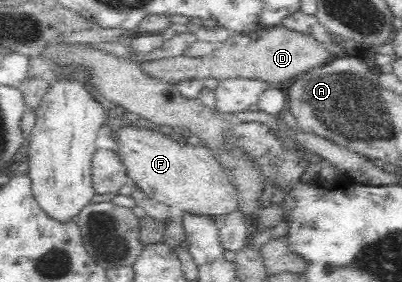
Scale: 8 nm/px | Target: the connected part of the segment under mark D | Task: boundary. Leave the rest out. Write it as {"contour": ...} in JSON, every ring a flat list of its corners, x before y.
{"contour":[[283,25,271,28,261,28,259,31,231,33,230,36,205,57,189,57,185,54,170,57,167,59,158,59,157,61,141,62,141,70,149,76,157,77,170,84,179,84,187,79,205,80,212,77,218,80,231,78,258,79,271,82,275,86,287,84,297,75,311,70,314,67,327,63,336,54,324,46,322,43,315,41,313,37,297,33,285,28]]}

